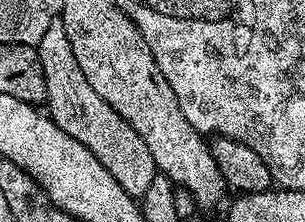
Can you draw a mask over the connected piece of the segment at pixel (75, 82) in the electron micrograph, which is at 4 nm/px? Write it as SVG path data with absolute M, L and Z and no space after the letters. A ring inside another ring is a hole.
M59 20L53 22L36 51L47 84L49 117L63 128L63 132L67 132L67 136L79 140L79 144L88 148L132 198L140 200L147 188L151 188L151 180L159 177L155 160L147 144L143 144L139 132L135 132L135 128L131 128L131 124L127 124L127 120L123 120L123 116L119 116L119 112L115 112L115 108L111 108L111 104L107 104L107 100L91 88L91 84L87 84L87 76L83 76L75 60L65 25Z

